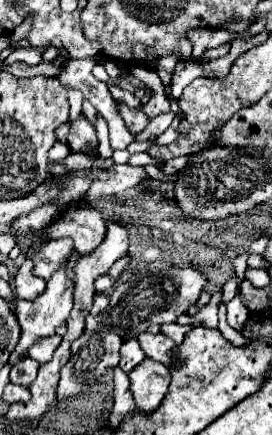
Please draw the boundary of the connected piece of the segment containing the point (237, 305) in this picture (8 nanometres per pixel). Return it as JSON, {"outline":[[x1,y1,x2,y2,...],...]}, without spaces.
{"outline":[[238,293,232,301,226,303,226,315,230,327,234,327,236,331,240,331,242,325,244,325,244,321,246,321,248,315,250,315,248,305,246,305,246,301,244,301,244,297,242,297,240,293]]}

